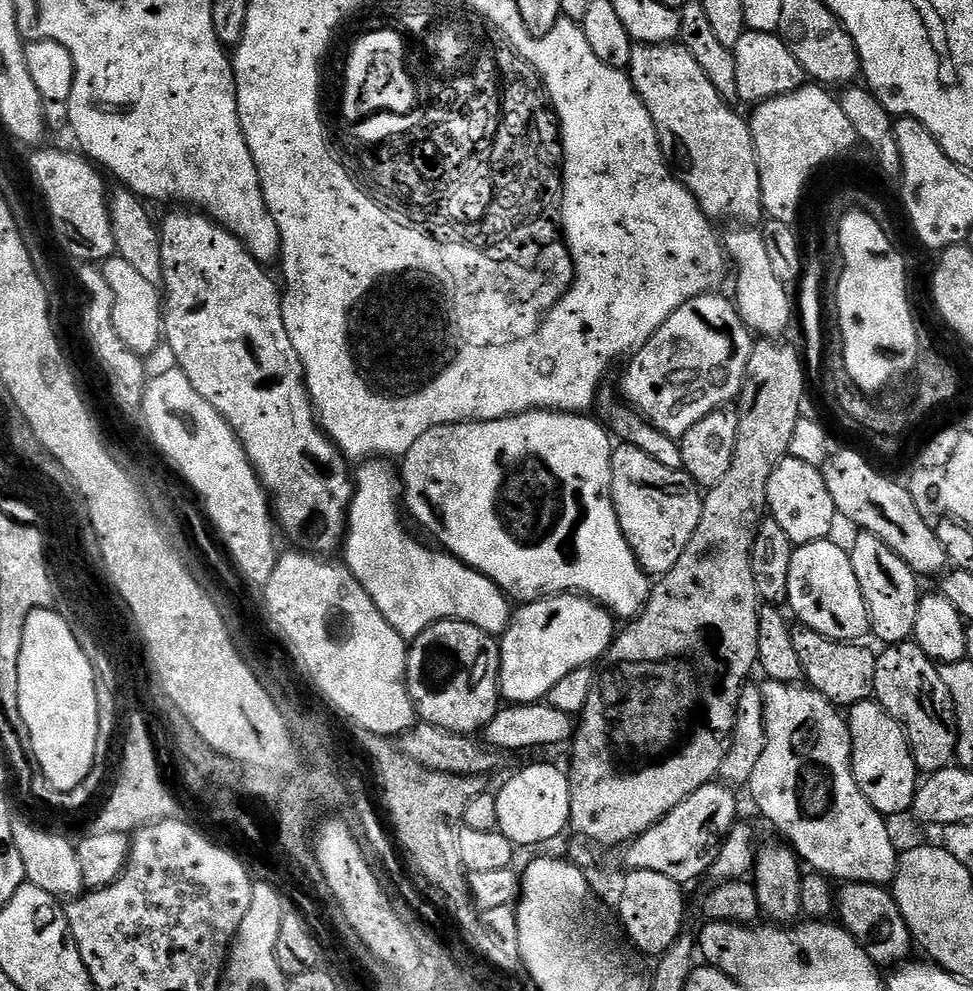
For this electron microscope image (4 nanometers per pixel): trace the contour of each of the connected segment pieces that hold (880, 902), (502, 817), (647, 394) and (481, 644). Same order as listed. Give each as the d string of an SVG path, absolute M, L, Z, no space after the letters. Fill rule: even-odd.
M845 883L836 897L835 915L877 966L900 966L911 957L908 955L914 949L912 931L906 926L906 918L902 918L902 910L898 910L896 900L887 887Z
M532 764L516 772L495 793L498 802L498 830L513 846L544 844L569 827L570 776L552 764Z
M715 291L705 292L703 296L695 296L690 302L678 306L678 310L674 310L674 314L670 314L670 318L662 322L660 329L642 347L636 349L627 361L628 369L620 384L624 391L623 399L659 432L673 438L684 436L686 430L694 426L694 422L706 418L706 414L716 408L731 405L744 386L754 336L744 325L735 303L729 297L727 300L724 296L716 295Z
M437 620L411 641L408 693L423 723L457 732L460 736L479 733L502 707L497 637L470 622Z

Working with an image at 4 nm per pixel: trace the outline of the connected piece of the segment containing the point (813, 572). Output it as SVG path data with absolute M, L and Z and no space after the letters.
M832 538L815 540L793 551L786 604L792 607L791 615L796 615L803 627L831 640L860 642L870 632L866 598L862 598L862 586L858 586L851 555L834 541Z

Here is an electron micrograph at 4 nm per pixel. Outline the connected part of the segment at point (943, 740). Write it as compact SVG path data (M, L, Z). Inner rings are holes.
M914 642L890 644L883 651L884 653L881 651L876 657L874 699L904 728L917 769L924 774L941 772L956 758L956 711L950 698L950 690L946 690L945 684L942 683L939 667Z

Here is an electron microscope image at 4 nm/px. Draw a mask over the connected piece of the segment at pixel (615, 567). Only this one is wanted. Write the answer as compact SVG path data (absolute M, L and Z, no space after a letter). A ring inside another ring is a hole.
M533 410L497 420L470 420L426 430L402 458L402 500L407 515L409 512L430 535L436 536L435 543L441 549L490 578L513 601L579 594L603 604L613 617L627 622L648 601L650 580L640 569L614 510L613 437L599 419L590 417Z

